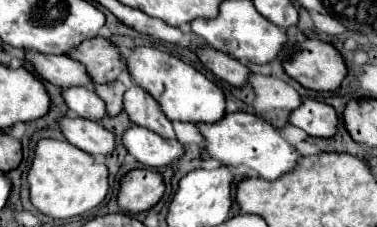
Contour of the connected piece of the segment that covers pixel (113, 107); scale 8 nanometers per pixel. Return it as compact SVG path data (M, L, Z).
M115 80L115 82L107 82L107 84L97 84L95 92L103 98L103 102L107 104L107 114L109 116L117 116L123 110L123 94L125 94L125 86Z

